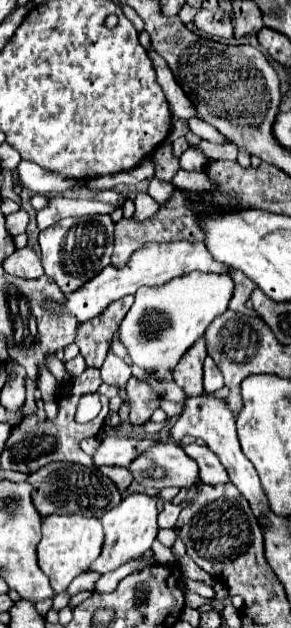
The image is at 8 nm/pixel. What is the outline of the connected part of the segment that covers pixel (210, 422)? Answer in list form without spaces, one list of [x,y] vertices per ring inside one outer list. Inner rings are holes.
[[[202,393],[198,397],[188,397],[186,399],[182,415],[178,417],[178,421],[170,429],[170,439],[180,441],[184,435],[192,435],[196,439],[202,439],[218,455],[220,463],[230,473],[230,481],[236,485],[236,489],[252,505],[254,515],[260,517],[260,515],[266,513],[268,501],[266,501],[266,495],[262,491],[262,485],[260,485],[260,479],[258,479],[258,473],[256,473],[254,465],[244,457],[244,453],[240,449],[240,443],[238,443],[238,437],[236,437],[236,425],[234,423],[236,423],[236,419],[234,419],[234,413],[228,407],[226,399],[216,397],[214,393]]]

